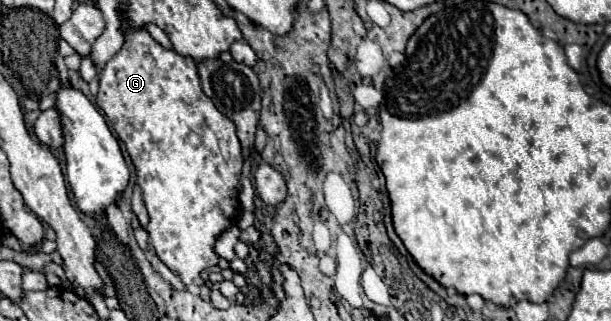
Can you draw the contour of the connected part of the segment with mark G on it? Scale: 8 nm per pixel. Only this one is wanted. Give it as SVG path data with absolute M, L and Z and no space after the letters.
M129 24L129 28L123 30L125 32L125 42L123 42L123 48L105 64L103 72L101 72L101 78L99 78L99 94L97 94L97 106L105 112L109 124L113 126L113 130L117 132L117 136L125 142L127 146L127 152L133 160L133 166L137 170L137 184L141 186L141 192L143 192L143 202L145 202L145 208L149 212L149 226L147 226L147 232L149 232L149 242L153 246L153 250L157 252L157 256L163 260L163 264L167 264L175 274L179 274L181 282L185 286L203 286L203 280L201 280L201 270L209 268L209 266L215 266L219 256L213 252L213 244L217 242L217 238L221 236L221 232L225 232L229 226L233 226L237 222L237 216L239 216L239 200L237 200L237 194L239 194L239 174L241 174L241 168L243 168L243 158L241 158L241 144L235 136L235 124L223 116L215 104L203 94L201 90L201 82L199 82L199 74L197 74L197 62L189 56L181 56L173 50L165 50L161 44L157 44L147 30L143 28L133 28Z

